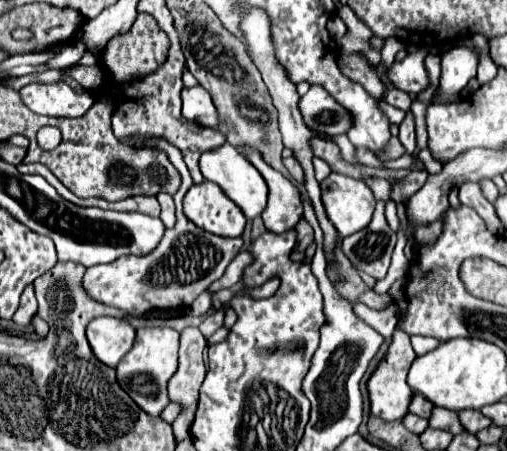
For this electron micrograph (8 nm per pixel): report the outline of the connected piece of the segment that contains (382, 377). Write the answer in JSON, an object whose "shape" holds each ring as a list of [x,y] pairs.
{"shape":[[[398,328],[394,330],[394,338],[392,344],[388,348],[388,354],[384,356],[384,360],[380,362],[380,366],[376,368],[376,372],[372,374],[372,378],[368,380],[368,392],[370,392],[370,402],[372,402],[372,414],[380,416],[382,420],[402,420],[408,414],[408,404],[412,402],[412,388],[406,382],[408,370],[412,360],[416,358],[412,346],[410,346],[410,336],[406,336],[404,332],[400,332]]]}

